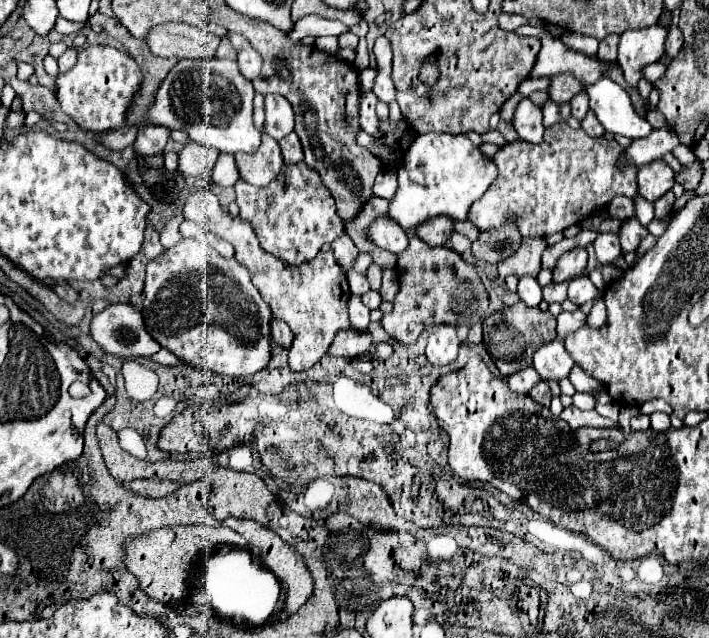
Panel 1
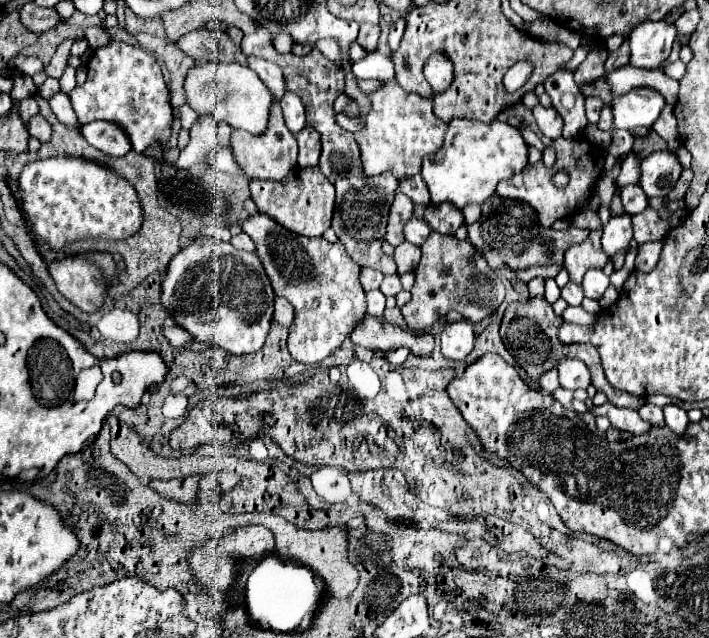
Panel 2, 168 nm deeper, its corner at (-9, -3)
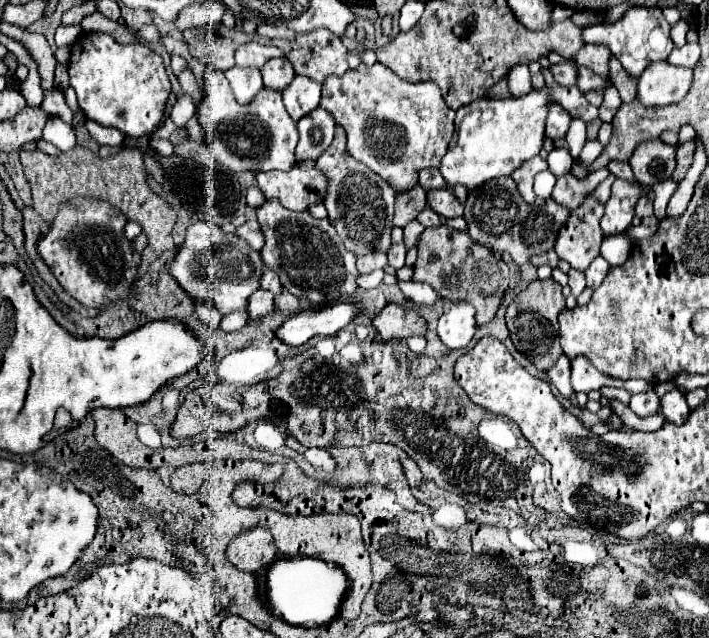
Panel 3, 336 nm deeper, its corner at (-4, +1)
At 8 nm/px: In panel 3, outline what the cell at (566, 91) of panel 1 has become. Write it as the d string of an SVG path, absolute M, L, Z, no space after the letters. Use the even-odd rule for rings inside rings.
M585 44L583 50L579 50L579 54L575 56L575 64L587 66L595 74L607 78L609 56L611 56L611 52L607 50L607 46L603 46L603 44Z

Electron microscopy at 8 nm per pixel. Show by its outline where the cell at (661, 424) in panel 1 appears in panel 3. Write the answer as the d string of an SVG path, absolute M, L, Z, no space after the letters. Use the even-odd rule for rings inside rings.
M673 390L673 392L667 392L661 398L661 412L663 412L667 422L683 424L691 410L689 410L689 406L685 402L685 396L679 390Z

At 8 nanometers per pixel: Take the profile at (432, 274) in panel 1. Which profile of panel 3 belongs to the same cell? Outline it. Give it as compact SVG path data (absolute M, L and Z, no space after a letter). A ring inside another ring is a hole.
M445 224L425 228L417 246L417 264L413 268L413 282L431 284L439 298L451 302L471 302L477 310L477 324L487 324L495 316L503 292L509 286L509 268L489 248L479 246L467 232L451 230Z

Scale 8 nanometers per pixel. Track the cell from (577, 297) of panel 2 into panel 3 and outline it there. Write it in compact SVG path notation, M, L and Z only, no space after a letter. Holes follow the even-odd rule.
M571 268L571 270L567 272L567 276L569 276L569 288L571 288L571 294L573 294L573 296L579 296L579 294L583 292L583 288L585 288L585 274Z

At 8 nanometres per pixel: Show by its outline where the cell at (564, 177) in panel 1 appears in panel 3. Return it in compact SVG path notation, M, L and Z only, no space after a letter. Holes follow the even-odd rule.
M535 156L531 160L527 160L519 170L515 170L511 174L511 178L515 180L517 184L517 190L519 194L523 196L523 200L527 204L535 204L535 194L533 194L533 178L537 172L541 172L548 168L545 159Z

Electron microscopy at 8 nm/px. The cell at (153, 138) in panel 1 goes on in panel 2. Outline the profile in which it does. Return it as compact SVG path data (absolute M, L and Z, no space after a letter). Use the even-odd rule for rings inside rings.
M114 40L108 46L96 48L86 68L86 82L82 86L76 86L70 94L72 108L78 114L82 126L92 120L114 122L126 132L132 150L136 152L144 152L144 148L148 148L152 142L166 142L170 138L170 96L162 76L162 68L150 52L134 44Z

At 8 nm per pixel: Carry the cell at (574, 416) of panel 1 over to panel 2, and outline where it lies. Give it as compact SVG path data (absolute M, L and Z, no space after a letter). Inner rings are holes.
M606 402L604 406L596 406L592 410L594 416L606 416L614 428L618 430L626 430L630 434L642 434L648 432L652 426L648 422L644 422L636 410L628 410L628 408L618 408L612 402Z

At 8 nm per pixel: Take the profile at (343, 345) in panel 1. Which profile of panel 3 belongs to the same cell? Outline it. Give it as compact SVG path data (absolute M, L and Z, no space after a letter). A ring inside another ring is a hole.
M387 304L373 318L371 324L383 342L405 340L411 336L425 336L425 332L427 332L427 322L419 312L397 306L397 304Z

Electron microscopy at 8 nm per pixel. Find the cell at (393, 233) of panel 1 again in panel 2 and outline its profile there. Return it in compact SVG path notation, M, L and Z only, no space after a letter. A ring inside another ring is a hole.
M412 218L412 220L406 224L406 228L404 228L406 240L412 242L412 244L416 244L416 246L420 246L420 244L428 238L430 232L432 232L432 228L430 228L428 222L424 222L422 218Z

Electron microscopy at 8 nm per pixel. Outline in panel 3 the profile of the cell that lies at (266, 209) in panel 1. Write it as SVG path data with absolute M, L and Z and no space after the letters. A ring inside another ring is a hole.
M311 160L297 162L289 172L259 172L255 180L265 200L277 200L293 212L307 212L319 204L327 192L327 176L317 170Z

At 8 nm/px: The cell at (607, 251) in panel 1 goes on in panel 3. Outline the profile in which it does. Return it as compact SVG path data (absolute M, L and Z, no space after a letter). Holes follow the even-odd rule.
M617 178L611 188L611 198L605 204L605 214L601 218L601 230L605 236L623 234L625 228L633 220L633 208L639 196L643 196L645 188L639 184L631 184L627 180Z

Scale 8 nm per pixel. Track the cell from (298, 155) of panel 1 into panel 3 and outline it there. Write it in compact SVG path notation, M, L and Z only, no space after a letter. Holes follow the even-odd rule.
M315 108L311 114L303 116L297 122L297 130L299 130L299 144L295 150L297 162L315 160L331 144L335 120L331 118L331 114L327 114L327 110Z

